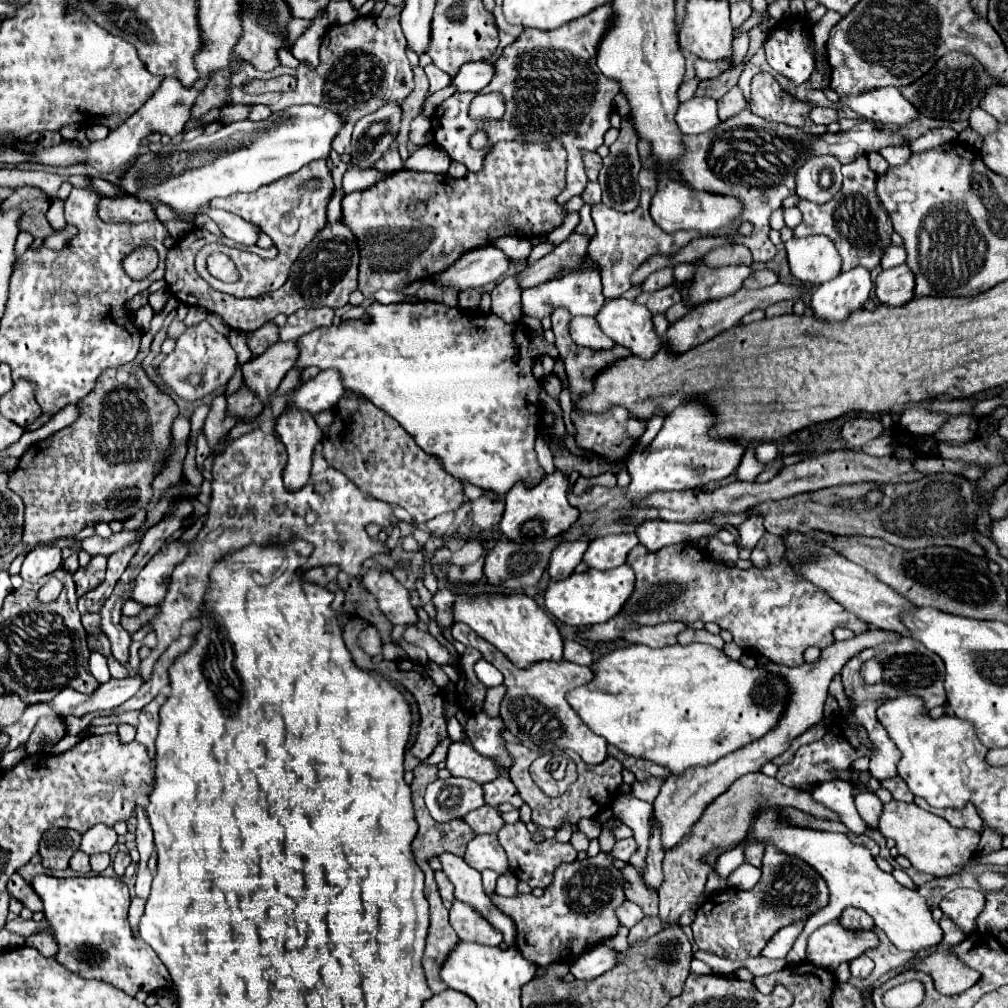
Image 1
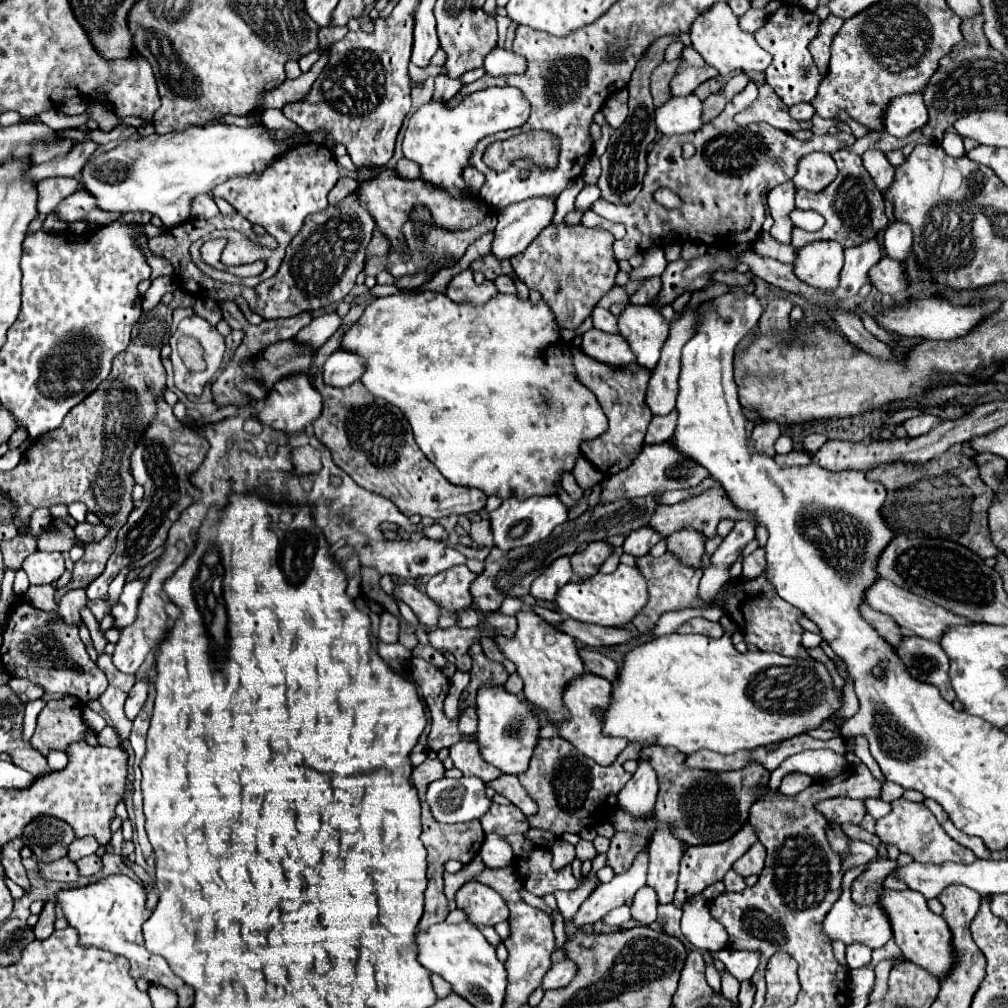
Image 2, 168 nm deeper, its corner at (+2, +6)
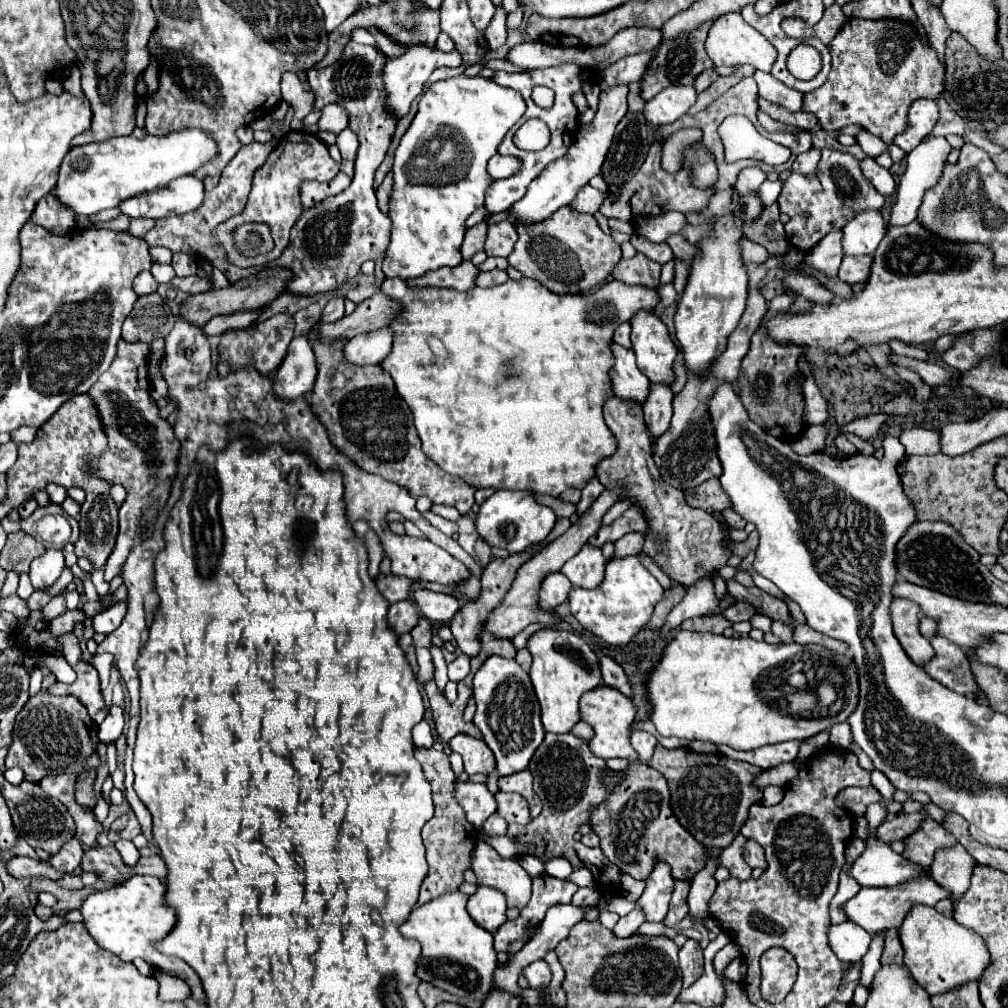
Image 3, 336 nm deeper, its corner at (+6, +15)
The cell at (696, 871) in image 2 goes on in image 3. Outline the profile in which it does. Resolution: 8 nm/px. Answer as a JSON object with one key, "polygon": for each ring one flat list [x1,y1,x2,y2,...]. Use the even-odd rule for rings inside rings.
{"polygon":[[678,879,676,881,674,893,672,893,672,901,670,901,670,909,668,909,668,915,664,919,664,925,672,925,672,923,676,923,676,921,686,917,686,913,688,913,688,905,686,905,688,889,690,889,690,881,688,879]]}

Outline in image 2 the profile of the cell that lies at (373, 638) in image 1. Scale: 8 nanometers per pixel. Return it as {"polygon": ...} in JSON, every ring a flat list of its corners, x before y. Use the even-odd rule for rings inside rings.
{"polygon":[[384,612,380,616,380,630,378,630,378,638,386,644,394,644,398,642,398,632,400,632,400,618,396,618,394,614]]}

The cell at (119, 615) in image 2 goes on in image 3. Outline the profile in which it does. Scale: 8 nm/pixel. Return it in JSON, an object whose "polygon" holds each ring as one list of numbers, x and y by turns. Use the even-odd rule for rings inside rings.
{"polygon":[[124,599,124,601,118,601,116,605,104,609,102,613,98,613,98,615,94,617,94,631,96,631,96,633,104,633,104,635,112,633,112,631,122,623,122,617,126,615,126,605,128,605,128,603,126,603,126,599]]}

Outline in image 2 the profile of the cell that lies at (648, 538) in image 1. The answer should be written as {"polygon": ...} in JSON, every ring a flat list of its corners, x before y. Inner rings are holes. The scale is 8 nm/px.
{"polygon":[[642,528,642,530,634,530,634,534,630,534,624,542,624,552,638,558,650,552,650,548,654,544,658,544,662,540,662,536,658,532,654,532,652,528]]}

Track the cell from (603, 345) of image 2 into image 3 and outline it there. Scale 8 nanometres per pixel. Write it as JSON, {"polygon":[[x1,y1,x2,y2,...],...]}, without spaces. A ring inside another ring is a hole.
{"polygon":[[614,341,608,347,614,355,614,367,610,369,610,381,612,381,614,395,642,403,646,399,646,389,648,389,650,381,636,367,634,351,626,349]]}

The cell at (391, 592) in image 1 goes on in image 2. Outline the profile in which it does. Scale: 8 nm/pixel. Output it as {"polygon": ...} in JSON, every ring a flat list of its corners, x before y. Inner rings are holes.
{"polygon":[[400,584,400,586,396,586,394,594,400,600,404,600,414,610,414,614,418,616,418,620,424,626,430,626,430,628,436,628,438,626,438,618,442,614,442,606,436,604,428,594,420,592,412,584]]}

